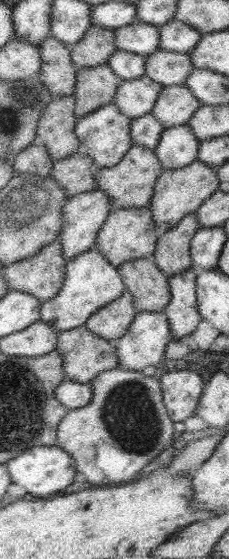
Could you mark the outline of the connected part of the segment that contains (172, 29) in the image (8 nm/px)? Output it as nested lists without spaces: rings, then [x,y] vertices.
[[[171,19],[169,22],[157,26],[159,34],[159,47],[171,52],[190,54],[200,42],[202,36],[185,22]]]

